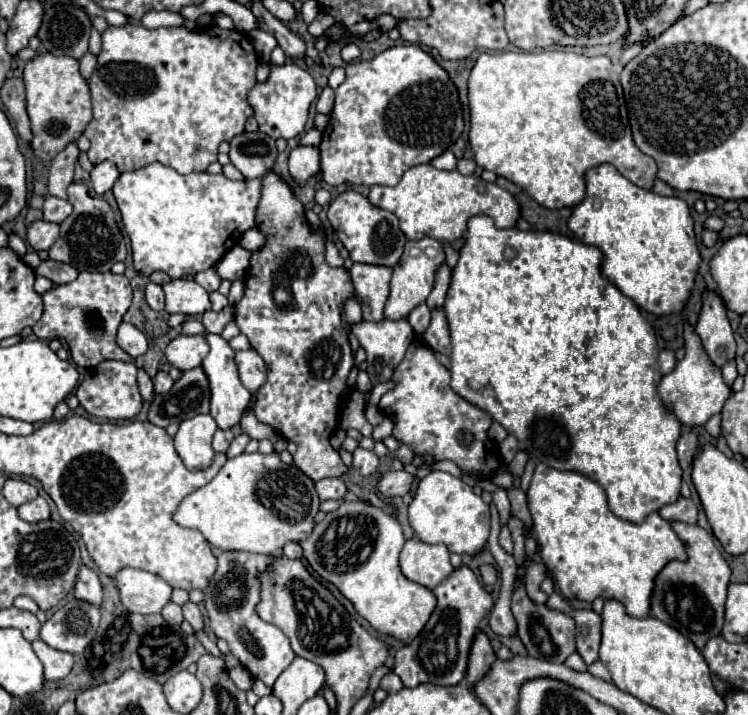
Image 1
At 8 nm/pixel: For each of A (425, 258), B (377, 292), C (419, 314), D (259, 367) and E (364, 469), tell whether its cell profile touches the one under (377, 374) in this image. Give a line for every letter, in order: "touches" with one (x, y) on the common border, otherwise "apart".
A: touches (395, 319)
B: touches (373, 321)
C: touches (410, 325)
D: apart
E: apart

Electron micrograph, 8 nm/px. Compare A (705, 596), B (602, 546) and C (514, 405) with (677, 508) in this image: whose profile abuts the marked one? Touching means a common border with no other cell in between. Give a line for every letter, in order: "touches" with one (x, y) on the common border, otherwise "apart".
A: touches (683, 521)
B: touches (663, 517)
C: touches (668, 503)

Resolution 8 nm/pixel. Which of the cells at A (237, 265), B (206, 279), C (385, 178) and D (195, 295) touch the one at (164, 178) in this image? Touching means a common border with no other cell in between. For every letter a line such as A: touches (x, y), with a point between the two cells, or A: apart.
A: touches (225, 253)
B: touches (203, 270)
C: apart
D: touches (182, 277)

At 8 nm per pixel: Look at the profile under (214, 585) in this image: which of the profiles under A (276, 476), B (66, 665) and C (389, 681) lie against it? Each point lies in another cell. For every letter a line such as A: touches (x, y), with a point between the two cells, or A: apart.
A: touches (248, 551)
B: apart
C: apart

